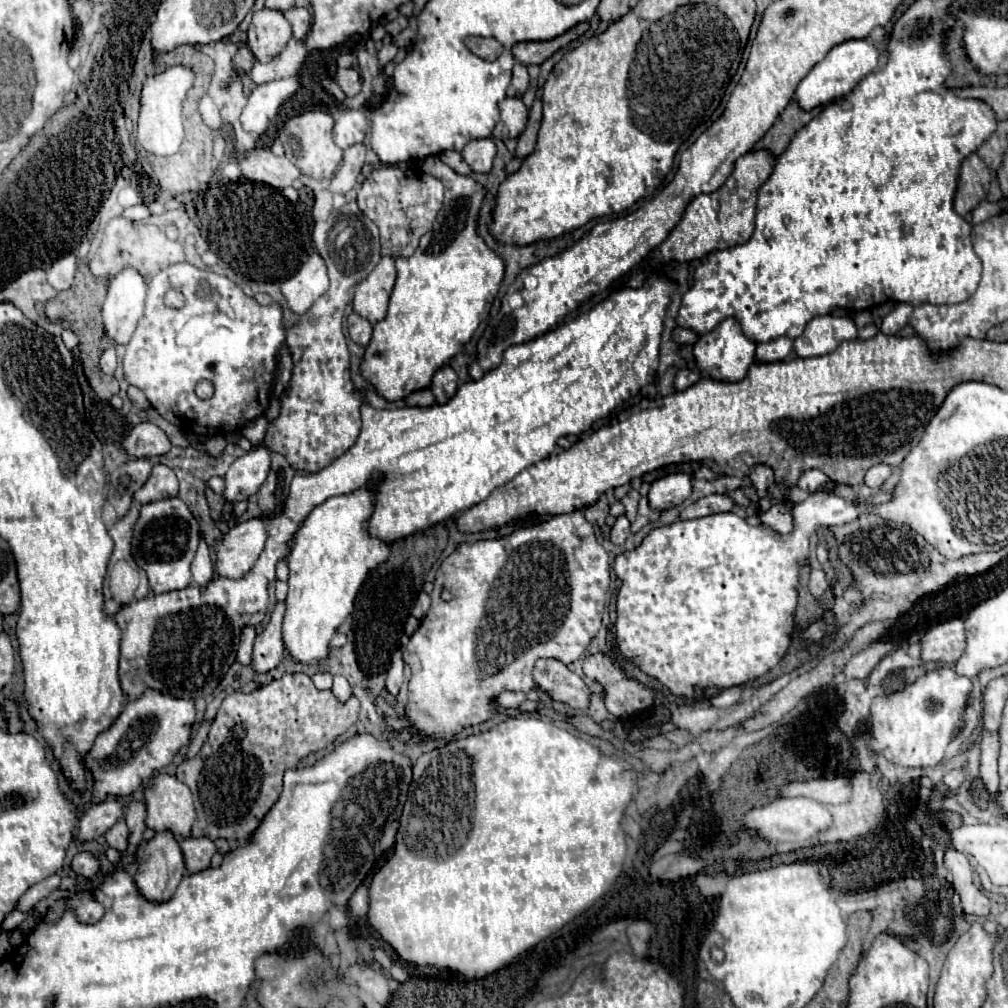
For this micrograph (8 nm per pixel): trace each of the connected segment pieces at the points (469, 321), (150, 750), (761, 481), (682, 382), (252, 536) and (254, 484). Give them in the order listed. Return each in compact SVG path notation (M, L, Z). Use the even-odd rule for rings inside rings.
M437 155L421 159L419 165L421 171L437 177L445 185L445 203L443 209L437 213L431 231L421 237L417 251L407 259L397 259L397 283L389 299L387 315L379 323L375 323L373 337L365 347L365 355L359 367L363 379L375 389L379 397L387 401L407 399L411 393L431 387L433 375L461 351L461 341L469 341L473 337L481 319L487 319L493 299L503 281L505 269L503 259L489 251L483 239L477 235L475 217L485 197L485 189L471 177L455 173Z
M145 691L139 699L129 701L115 723L99 733L91 751L85 755L85 767L93 773L91 803L135 793L153 771L169 765L175 753L189 743L193 721L193 701L187 699L173 699L159 691Z
M757 465L751 471L751 481L753 481L753 485L755 485L755 489L757 489L759 497L761 497L761 503L765 503L765 505L761 505L761 511L767 511L771 507L769 505L771 501L767 499L767 489L773 483L773 471L769 467L765 467L765 465Z
M681 369L675 377L675 387L689 387L695 383L695 379L701 379L701 375L691 369Z
M261 517L237 523L215 543L217 573L231 579L247 575L247 571L255 565L259 553L263 551L265 541L267 533Z
M253 445L249 453L235 459L225 475L225 493L227 501L243 501L259 491L265 483L271 469L271 451L267 445Z

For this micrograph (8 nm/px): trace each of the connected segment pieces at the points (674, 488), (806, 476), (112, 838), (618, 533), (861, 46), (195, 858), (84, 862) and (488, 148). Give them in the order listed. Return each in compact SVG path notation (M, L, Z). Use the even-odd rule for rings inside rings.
M685 473L665 475L651 483L649 489L649 507L653 511L667 511L681 505L691 495L691 479Z
M809 469L801 475L799 479L799 489L803 491L817 491L819 487L823 487L825 483L829 483L829 477L823 473L823 471L817 471L817 469Z
M123 817L105 833L105 839L107 839L109 847L113 847L117 851L125 851L127 849L127 825L125 825Z
M621 515L621 517L617 517L615 525L611 527L611 541L615 545L623 545L627 537L629 537L629 521L625 515Z
M855 39L855 41L845 41L837 47L833 47L827 57L823 61L819 61L799 83L797 91L795 91L795 101L799 101L799 105L803 105L803 109L811 111L819 105L829 105L835 103L843 97L847 97L847 93L851 93L859 81L863 77L867 77L873 69L877 69L879 65L879 53L877 49L867 43L865 39Z
M187 837L181 841L181 849L185 855L185 865L189 873L197 873L203 871L211 865L211 857L217 853L217 847L211 839L201 837L201 839L193 839Z
M79 853L73 859L73 869L85 877L91 877L99 871L99 861L91 853Z
M475 139L465 145L461 151L463 159L469 163L469 167L477 173L487 173L493 165L493 157L497 153L497 147L493 139Z

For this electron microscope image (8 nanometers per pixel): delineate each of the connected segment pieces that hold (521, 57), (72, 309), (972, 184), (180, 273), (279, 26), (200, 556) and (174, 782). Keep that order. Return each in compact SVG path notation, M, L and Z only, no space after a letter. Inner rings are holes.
M579 23L567 33L551 39L551 41L527 41L527 43L517 43L513 47L513 55L517 61L523 65L541 65L545 59L549 59L557 49L567 47L571 41L581 37L589 29L589 23Z
M83 267L77 277L75 277L75 283L69 291L63 291L59 293L55 299L47 301L45 303L45 315L49 319L65 319L71 327L71 331L75 331L81 339L79 343L79 351L81 351L81 361L83 361L83 369L85 369L85 375L87 375L87 381L89 385L93 387L93 391L97 393L99 399L105 399L109 401L109 397L117 395L119 393L119 383L115 377L111 375L105 375L101 369L99 369L99 355L105 347L111 345L111 341L105 337L103 333L103 323L101 323L101 305L105 301L105 285L103 283L97 283L93 279L93 275L87 271L87 267Z
M969 155L959 173L959 185L955 193L955 211L963 217L971 213L989 193L991 173L979 155Z
M175 263L159 271L147 283L145 313L127 343L123 371L127 383L139 387L153 409L183 433L199 437L227 437L241 431L253 419L265 415L279 353L287 345L285 341L287 331L281 305L271 303L261 307L259 321L251 323L251 311L245 311L245 293L239 285L191 263ZM169 287L181 289L185 295L185 305L181 309L165 307L163 297ZM215 327L225 329L225 333L217 333L217 347ZM201 379L211 381L215 387L213 397L207 401L201 401L195 395L195 385Z
M261 9L253 15L247 35L247 45L251 47L255 59L261 63L269 63L285 49L287 41L293 37L293 31L281 11Z
M199 533L199 549L197 549L197 555L191 563L191 573L193 573L193 581L197 585L201 585L201 589L211 581L213 577L213 563L211 563L211 555L209 555L209 547L205 543L205 537L203 533Z
M155 775L143 793L147 807L145 825L153 831L171 829L175 837L187 837L195 821L191 791L175 775Z

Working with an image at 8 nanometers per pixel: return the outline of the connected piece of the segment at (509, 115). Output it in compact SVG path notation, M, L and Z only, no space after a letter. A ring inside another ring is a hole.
M505 97L499 103L499 111L501 119L493 129L493 137L500 140L517 137L527 123L527 107L523 101L519 97Z

